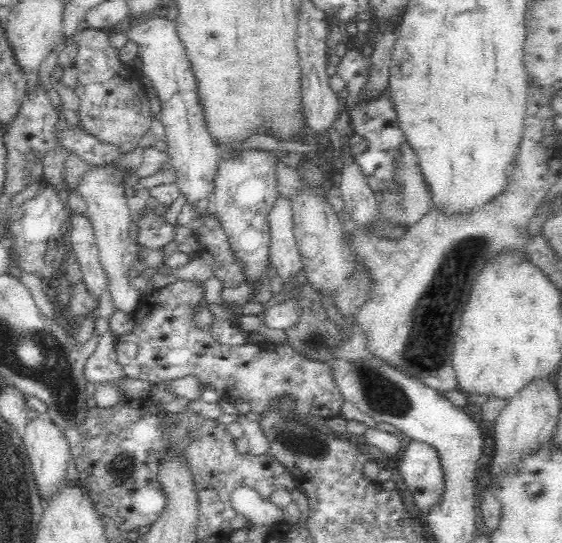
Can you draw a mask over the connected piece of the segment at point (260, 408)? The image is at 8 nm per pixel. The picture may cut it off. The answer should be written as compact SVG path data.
M177 279L169 285L165 283L164 286L143 295L137 309L133 312L133 319L137 324L135 331L119 336L115 345L115 358L122 365L124 375L148 381L152 385L193 375L201 383L212 385L213 389L221 393L223 400L227 400L227 397L241 399L241 401L249 400L251 413L256 414L274 413L275 409L282 409L280 407L282 404L289 404L289 409L283 411L283 416L287 418L297 416L313 419L339 415L345 400L335 387L325 361L307 357L304 353L288 346L277 349L262 343L225 344L219 341L209 328L201 328L201 325L197 325L197 311L206 300L203 282L195 283L183 279Z

